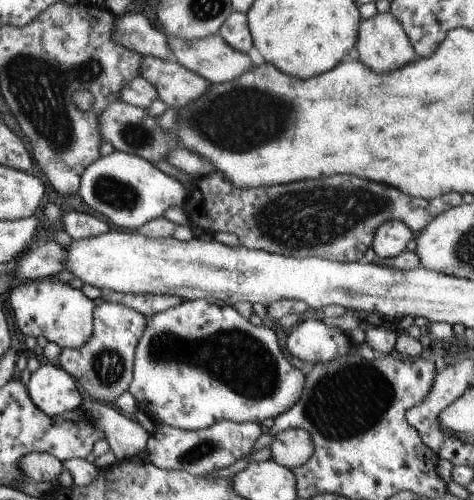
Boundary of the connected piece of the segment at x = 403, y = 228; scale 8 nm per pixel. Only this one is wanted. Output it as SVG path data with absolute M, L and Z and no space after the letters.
M402 220L382 221L372 236L371 246L377 258L392 258L403 252L414 237L415 234Z

